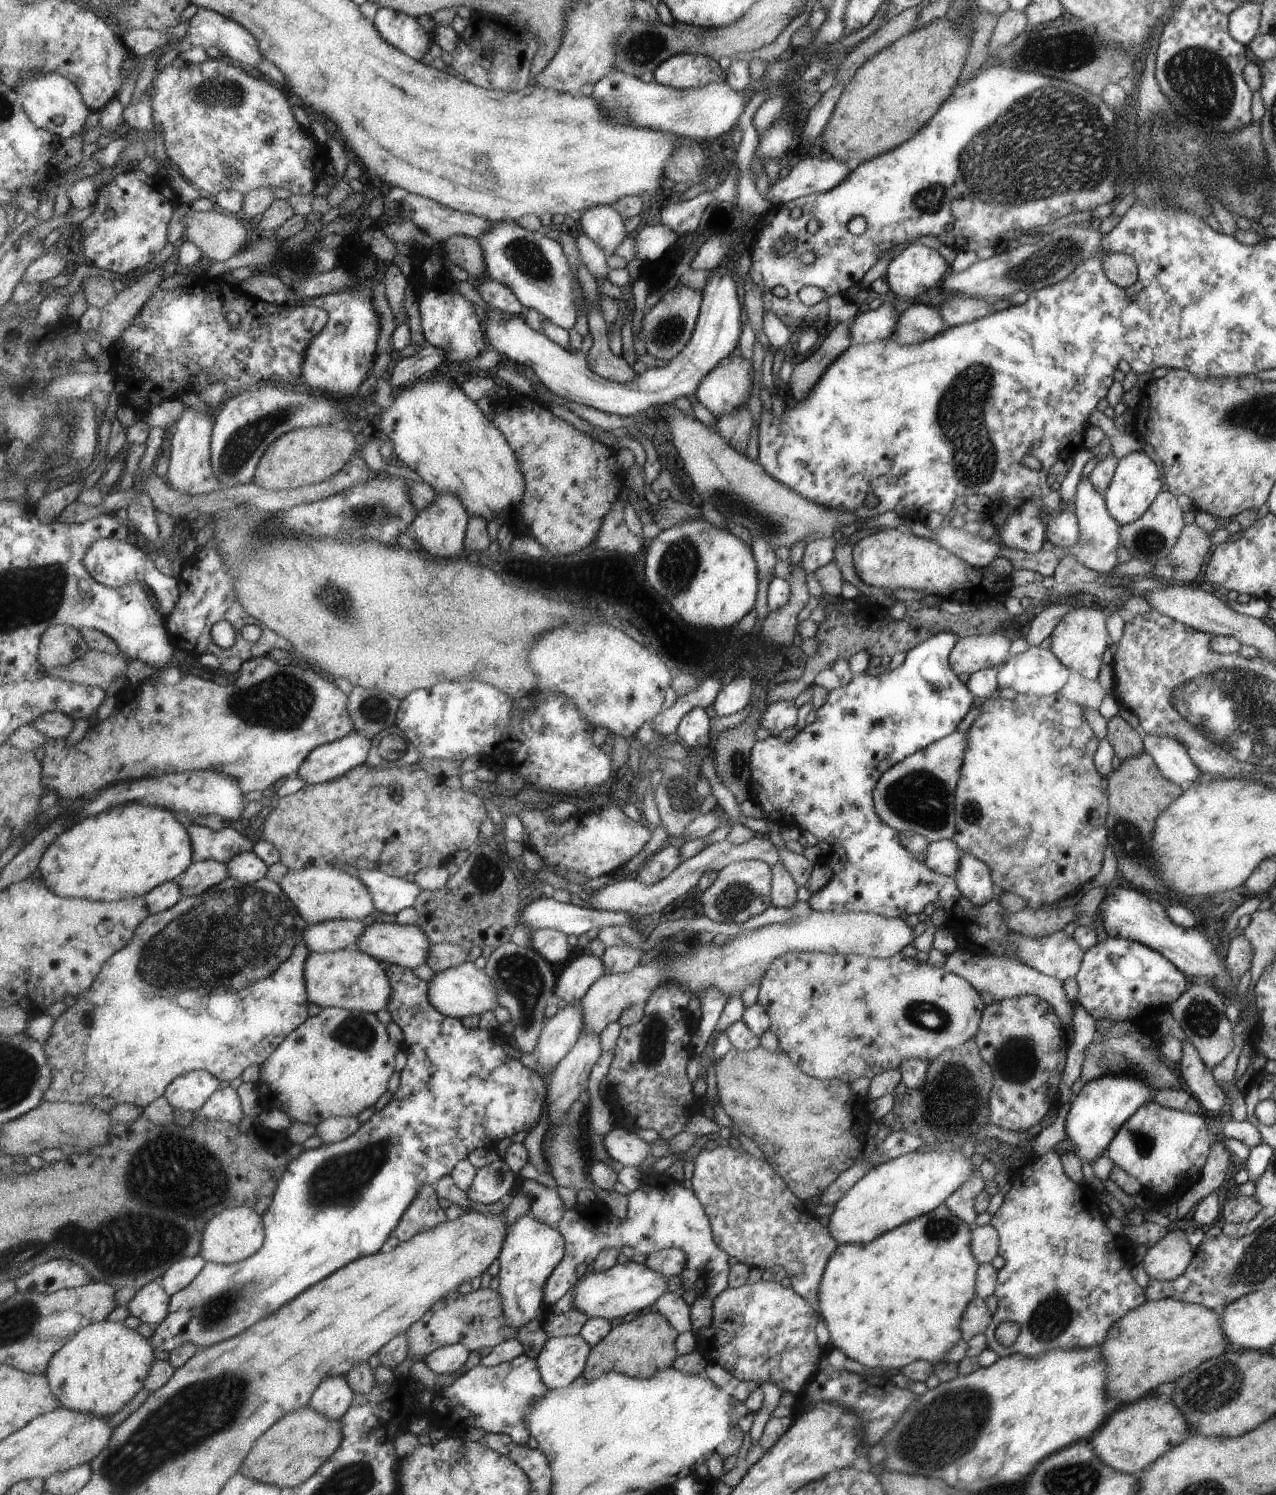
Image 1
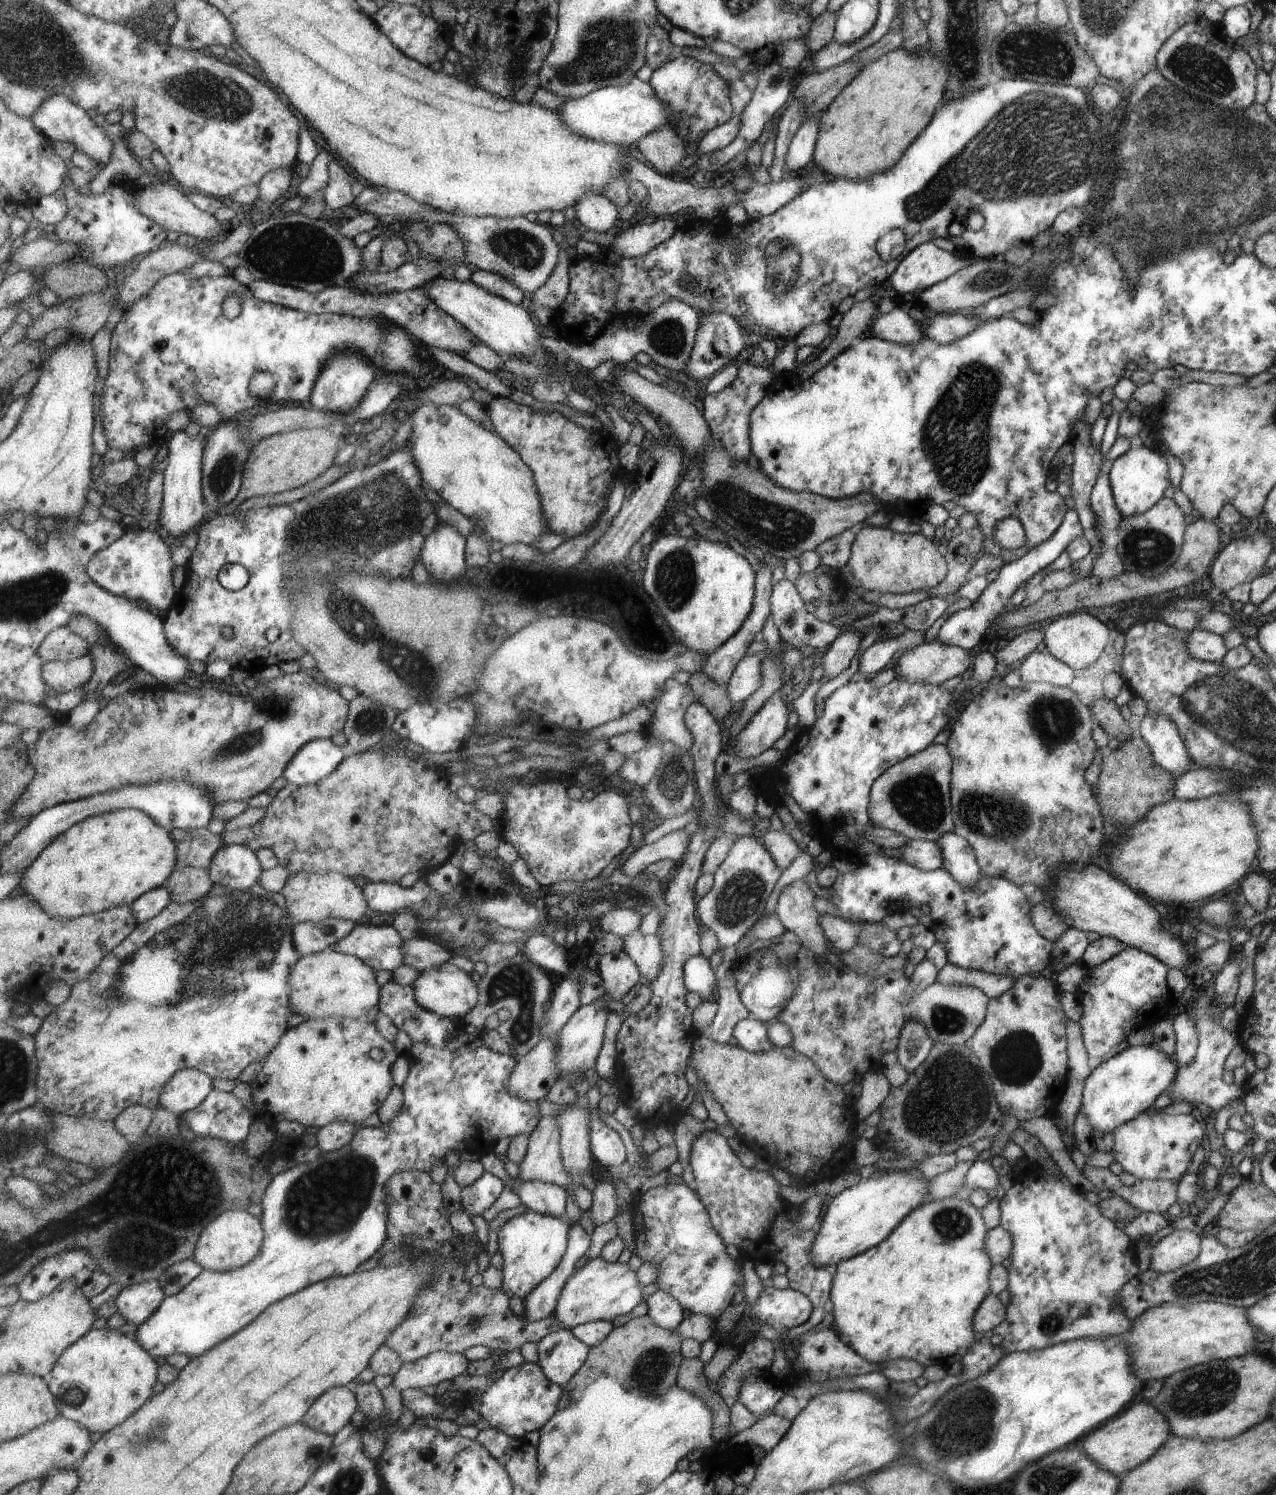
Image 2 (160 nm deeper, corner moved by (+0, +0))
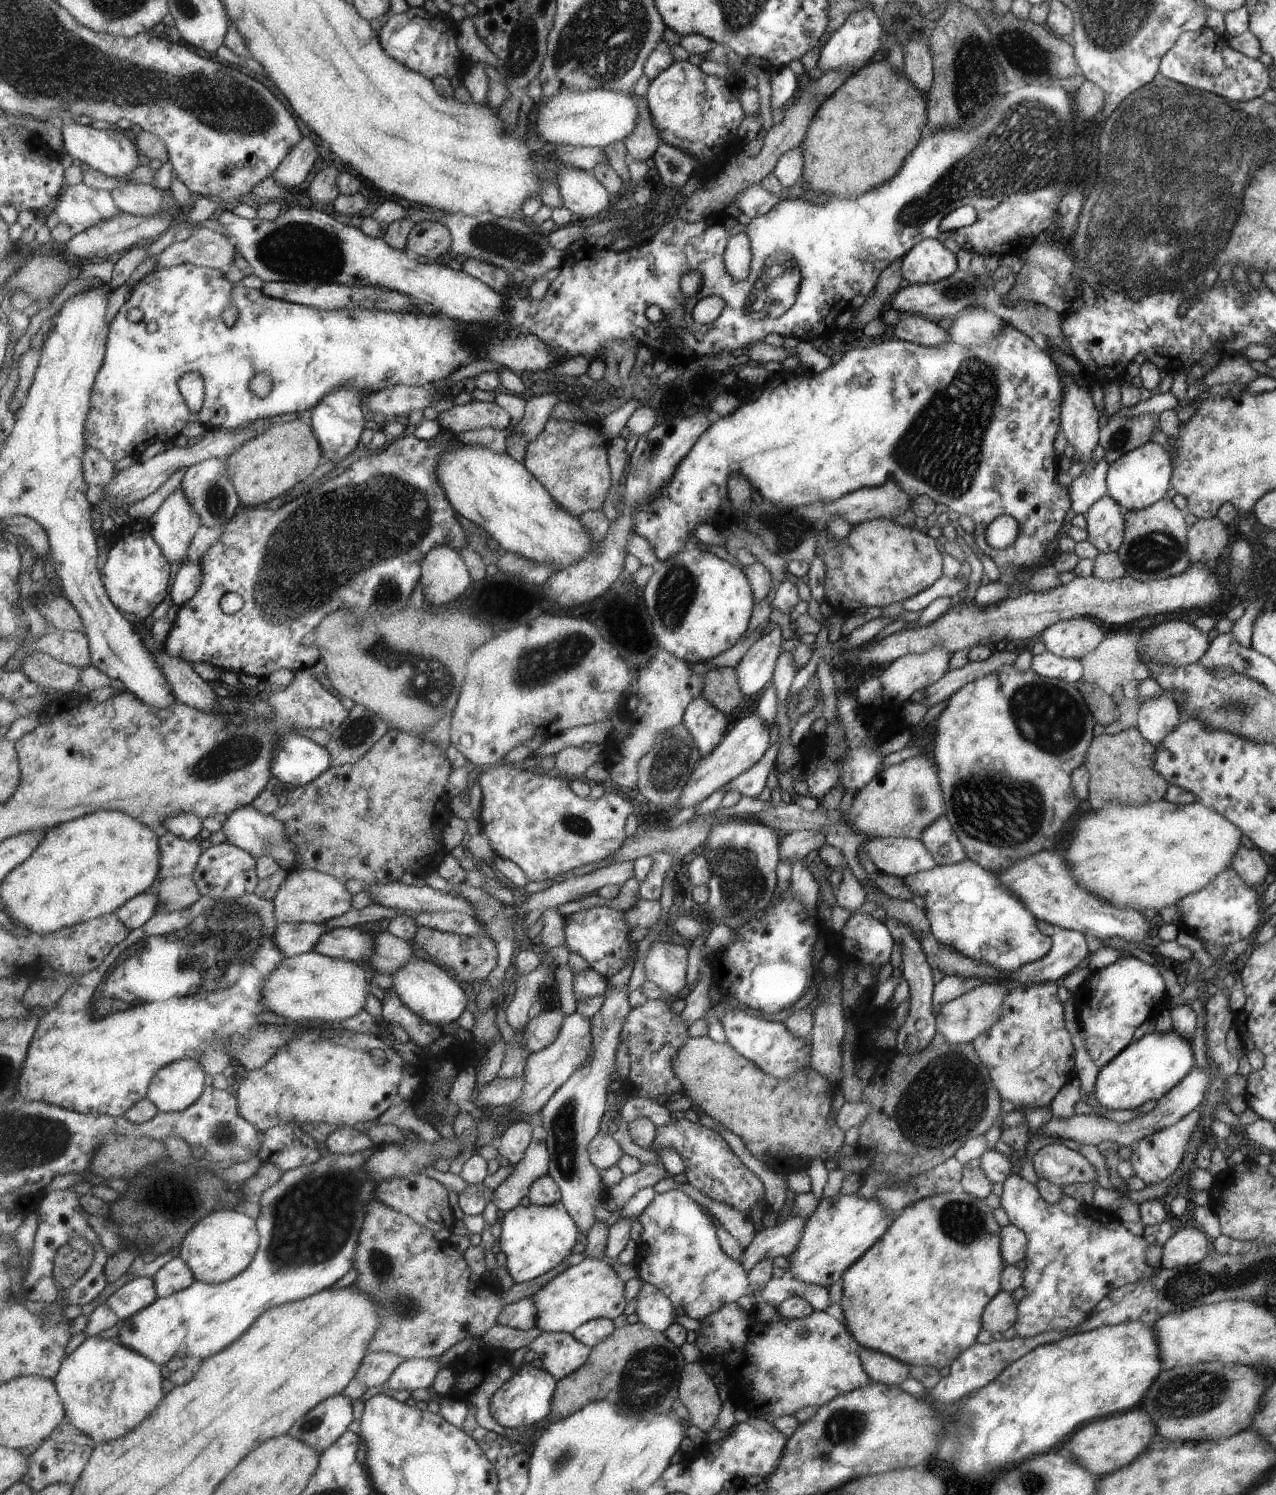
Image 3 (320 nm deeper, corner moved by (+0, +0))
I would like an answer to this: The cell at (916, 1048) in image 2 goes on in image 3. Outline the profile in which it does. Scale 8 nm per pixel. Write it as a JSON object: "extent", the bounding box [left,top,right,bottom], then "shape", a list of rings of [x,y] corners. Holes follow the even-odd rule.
{"extent":[884,915,936,1055],"shape":[[[885,915],[884,923],[889,929],[894,942],[900,946],[900,958],[902,962],[901,977],[908,983],[908,1015],[904,1025],[896,1032],[896,1043],[893,1050],[903,1054],[912,1055],[920,1051],[936,1033],[936,1022],[932,1011],[932,974],[927,964],[926,956],[920,947],[919,941],[912,935],[910,927],[897,919]]]}

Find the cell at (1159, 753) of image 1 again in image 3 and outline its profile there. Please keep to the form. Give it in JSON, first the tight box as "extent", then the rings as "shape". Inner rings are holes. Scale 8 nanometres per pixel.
{"extent":[1138,695,1180,746],"shape":[[[1167,695],[1144,699],[1138,704],[1138,731],[1154,746],[1174,729],[1180,714],[1173,699]]]}

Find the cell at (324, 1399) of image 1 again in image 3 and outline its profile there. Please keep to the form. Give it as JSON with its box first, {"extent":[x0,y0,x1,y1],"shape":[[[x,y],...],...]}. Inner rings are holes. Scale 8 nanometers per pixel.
{"extent":[288,1395,353,1454],"shape":[[[345,1395],[326,1398],[302,1416],[288,1432],[323,1454],[347,1432],[353,1422],[353,1402]]]}

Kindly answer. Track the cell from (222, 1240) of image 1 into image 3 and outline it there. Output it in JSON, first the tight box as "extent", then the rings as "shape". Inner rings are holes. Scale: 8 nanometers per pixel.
{"extent":[179,1209,260,1283],"shape":[[[232,1209],[218,1210],[200,1220],[186,1234],[179,1256],[191,1267],[197,1281],[222,1283],[241,1274],[253,1262],[260,1240],[256,1220]]]}

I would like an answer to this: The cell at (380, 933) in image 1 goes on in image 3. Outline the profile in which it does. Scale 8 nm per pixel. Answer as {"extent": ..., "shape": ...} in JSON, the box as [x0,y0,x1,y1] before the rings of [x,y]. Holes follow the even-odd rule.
{"extent":[313,927,375,966],"shape":[[[355,927],[329,929],[313,945],[313,951],[368,966],[375,948],[375,937]]]}

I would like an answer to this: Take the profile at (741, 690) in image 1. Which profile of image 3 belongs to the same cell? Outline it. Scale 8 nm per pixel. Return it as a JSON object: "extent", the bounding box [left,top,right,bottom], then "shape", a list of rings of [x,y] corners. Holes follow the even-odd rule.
{"extent":[734,627,781,695],"shape":[[[775,627],[759,639],[744,653],[734,668],[739,690],[750,695],[764,689],[774,671],[774,664],[781,649],[781,630]]]}

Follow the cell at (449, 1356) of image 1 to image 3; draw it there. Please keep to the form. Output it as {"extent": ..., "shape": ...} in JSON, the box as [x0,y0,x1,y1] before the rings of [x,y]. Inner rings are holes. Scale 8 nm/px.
{"extent":[385,1358,445,1392],"shape":[[[430,1358],[406,1359],[389,1377],[385,1386],[394,1390],[413,1392],[417,1388],[429,1388],[437,1376],[437,1372],[445,1366],[439,1366],[437,1360]]]}

